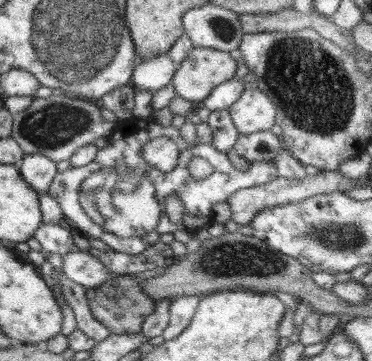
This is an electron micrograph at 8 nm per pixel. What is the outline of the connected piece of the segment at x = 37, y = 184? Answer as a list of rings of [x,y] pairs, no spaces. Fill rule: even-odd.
[[[25,154],[19,171],[24,180],[39,194],[47,192],[58,172],[56,163],[44,154]]]

